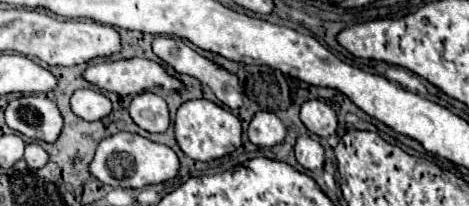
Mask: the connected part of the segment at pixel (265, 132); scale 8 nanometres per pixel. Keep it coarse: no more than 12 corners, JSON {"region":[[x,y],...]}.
{"region":[[256,112],[248,138],[272,148],[284,142],[286,128],[274,112]]}

